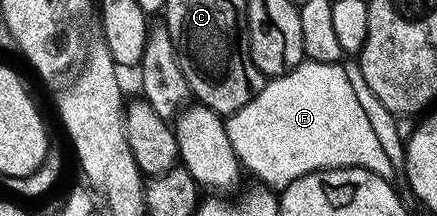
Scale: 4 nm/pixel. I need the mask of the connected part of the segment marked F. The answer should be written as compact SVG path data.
M305 59L296 69L284 73L281 77L273 77L260 88L259 93L246 107L227 118L230 143L234 147L236 157L241 166L257 177L261 186L273 191L282 191L294 179L319 169L341 169L342 167L358 167L370 171L379 177L391 178L392 157L384 146L382 138L376 134L348 73L343 64L318 63Z

